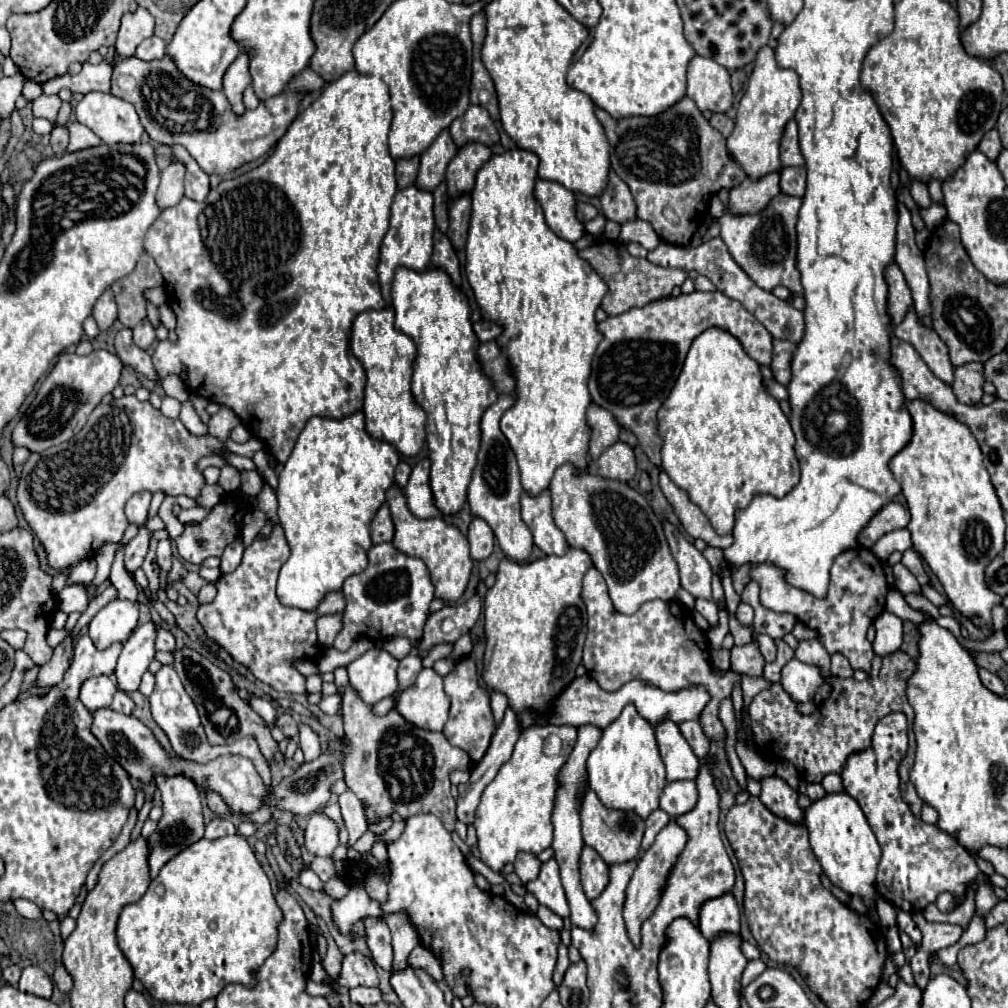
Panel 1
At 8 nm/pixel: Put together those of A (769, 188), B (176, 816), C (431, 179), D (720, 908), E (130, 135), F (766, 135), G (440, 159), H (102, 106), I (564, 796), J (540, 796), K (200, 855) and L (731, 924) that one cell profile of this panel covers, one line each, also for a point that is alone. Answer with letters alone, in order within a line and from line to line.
A
B
C G
D L
E H
F
I
J
K

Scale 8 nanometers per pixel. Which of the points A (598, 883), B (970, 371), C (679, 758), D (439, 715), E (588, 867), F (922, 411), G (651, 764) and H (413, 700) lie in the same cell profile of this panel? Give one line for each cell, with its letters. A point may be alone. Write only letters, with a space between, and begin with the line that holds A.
A E
B
C
D H
F
G

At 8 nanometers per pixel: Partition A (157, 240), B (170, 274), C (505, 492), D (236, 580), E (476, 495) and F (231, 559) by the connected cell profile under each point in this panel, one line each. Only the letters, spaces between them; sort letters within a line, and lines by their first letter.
A B
C E
D
F

